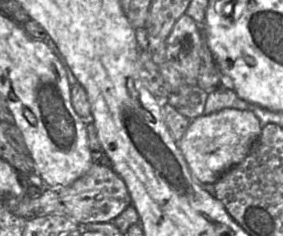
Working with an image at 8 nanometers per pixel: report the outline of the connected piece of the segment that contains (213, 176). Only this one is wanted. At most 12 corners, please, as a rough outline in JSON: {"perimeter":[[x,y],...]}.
{"perimeter":[[247,110],[193,119],[178,142],[193,178],[214,184],[261,134]]}

